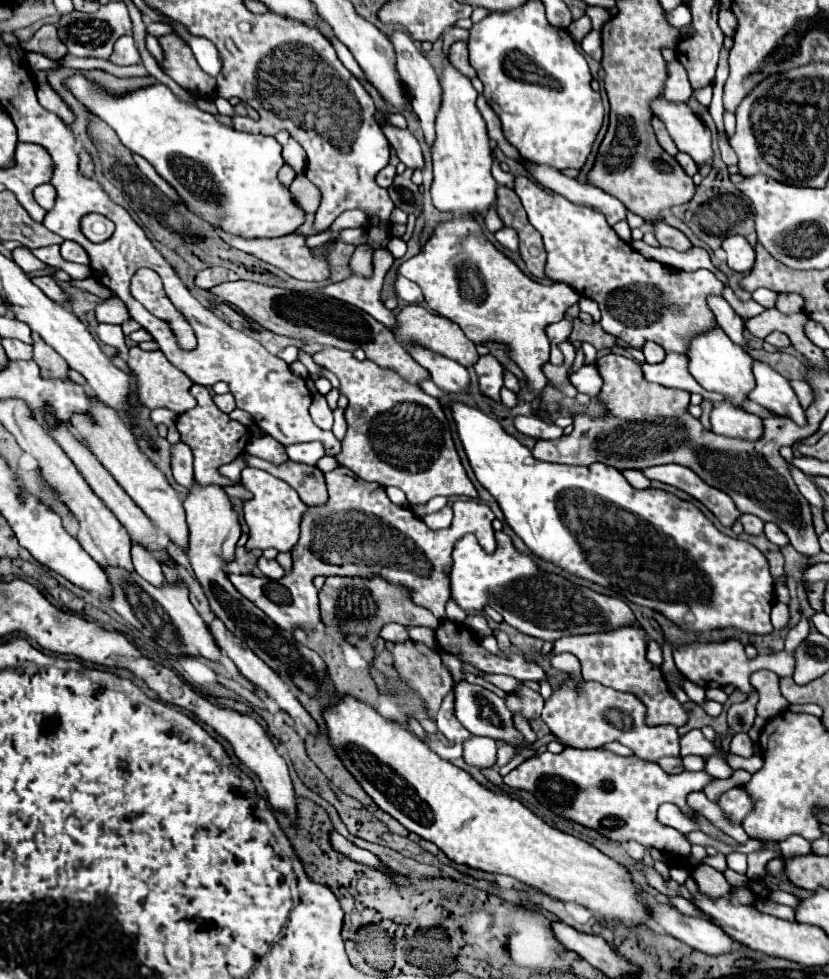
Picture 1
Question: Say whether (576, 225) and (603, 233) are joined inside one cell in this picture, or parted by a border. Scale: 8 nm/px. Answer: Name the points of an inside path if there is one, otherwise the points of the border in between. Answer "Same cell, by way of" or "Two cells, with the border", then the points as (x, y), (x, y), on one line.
Same cell, by way of (590, 231)

